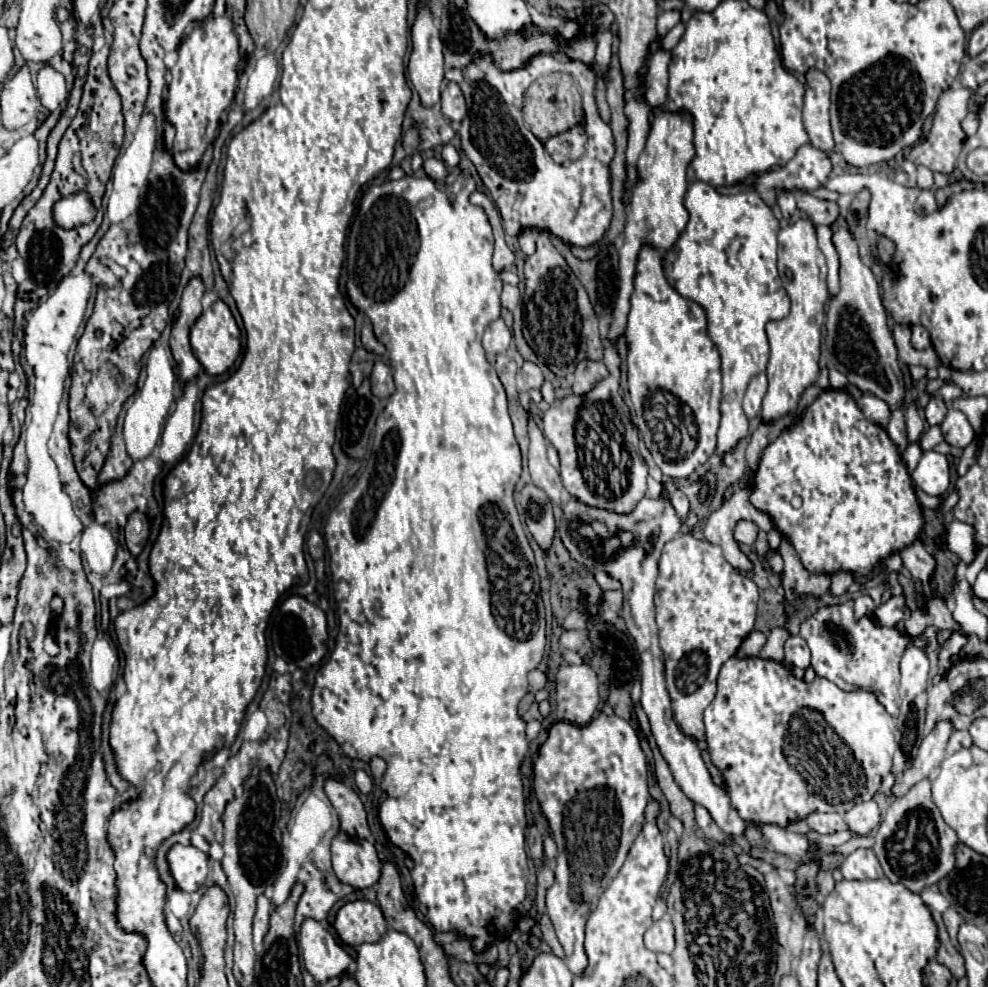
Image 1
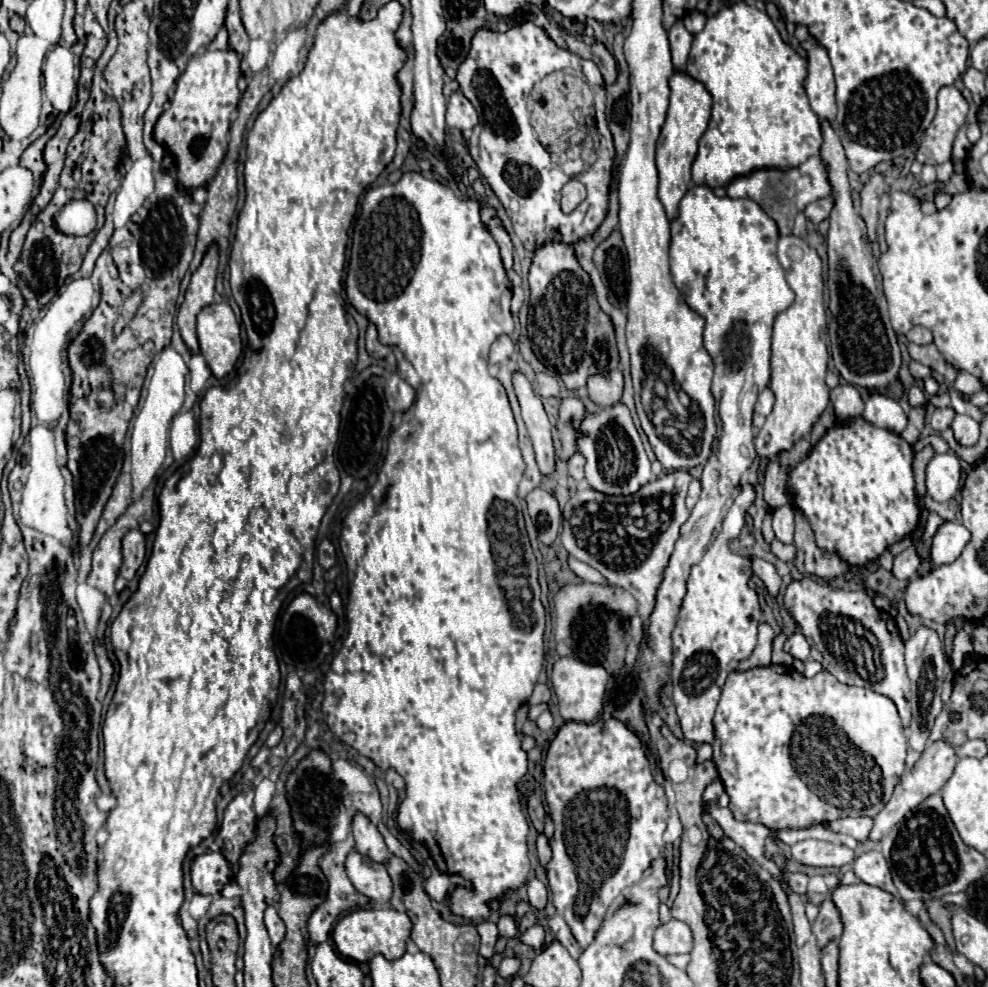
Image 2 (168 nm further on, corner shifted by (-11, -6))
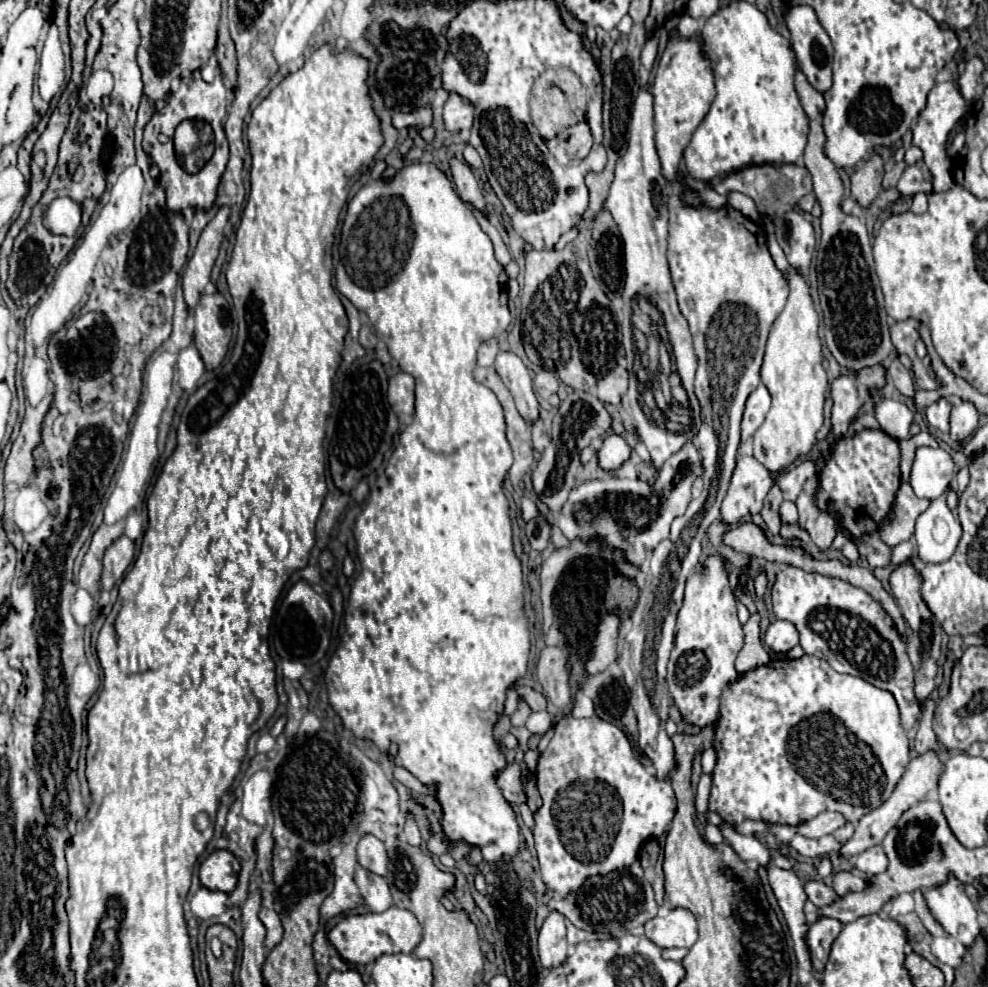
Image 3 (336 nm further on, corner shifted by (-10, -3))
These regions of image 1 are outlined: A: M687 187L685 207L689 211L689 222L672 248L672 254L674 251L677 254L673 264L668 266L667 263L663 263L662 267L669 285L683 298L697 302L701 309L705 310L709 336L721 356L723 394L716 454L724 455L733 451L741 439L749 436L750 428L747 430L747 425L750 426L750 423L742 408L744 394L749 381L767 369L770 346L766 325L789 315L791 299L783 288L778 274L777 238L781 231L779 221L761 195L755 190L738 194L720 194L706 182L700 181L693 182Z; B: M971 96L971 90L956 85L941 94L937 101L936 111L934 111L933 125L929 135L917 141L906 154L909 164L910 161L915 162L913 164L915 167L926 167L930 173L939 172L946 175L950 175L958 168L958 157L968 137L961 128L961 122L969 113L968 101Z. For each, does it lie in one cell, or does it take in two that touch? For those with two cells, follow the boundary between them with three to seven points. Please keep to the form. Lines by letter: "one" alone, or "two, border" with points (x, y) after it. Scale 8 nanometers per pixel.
A: one
B: one

